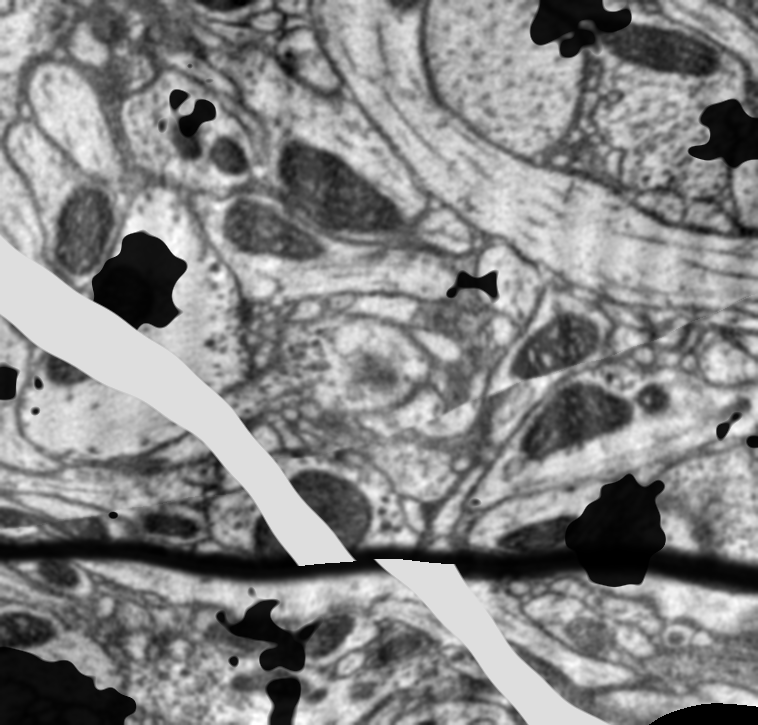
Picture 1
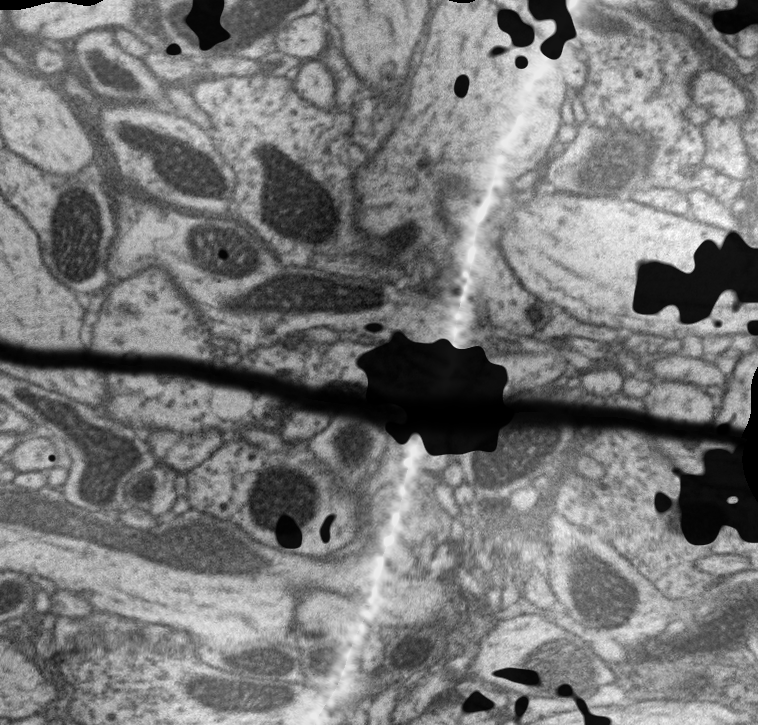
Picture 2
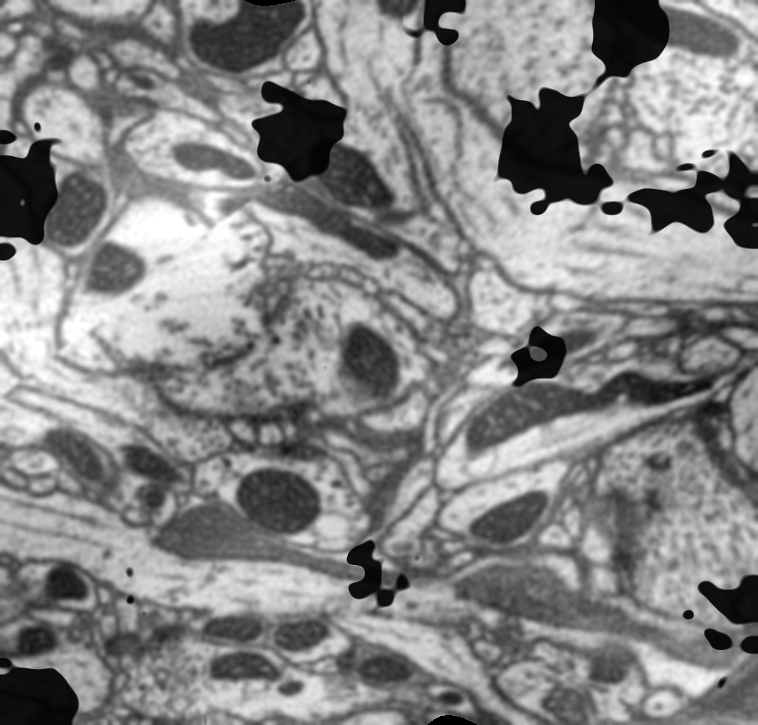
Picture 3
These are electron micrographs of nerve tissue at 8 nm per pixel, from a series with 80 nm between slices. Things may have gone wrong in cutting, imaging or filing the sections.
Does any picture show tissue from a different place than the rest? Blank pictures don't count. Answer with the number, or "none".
none

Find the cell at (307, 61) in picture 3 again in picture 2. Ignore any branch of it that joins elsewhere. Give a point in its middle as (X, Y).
(308, 37)

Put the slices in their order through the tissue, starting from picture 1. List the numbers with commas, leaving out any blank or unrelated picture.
1, 3, 2

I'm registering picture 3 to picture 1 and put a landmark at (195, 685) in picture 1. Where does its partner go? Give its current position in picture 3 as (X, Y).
(186, 678)

